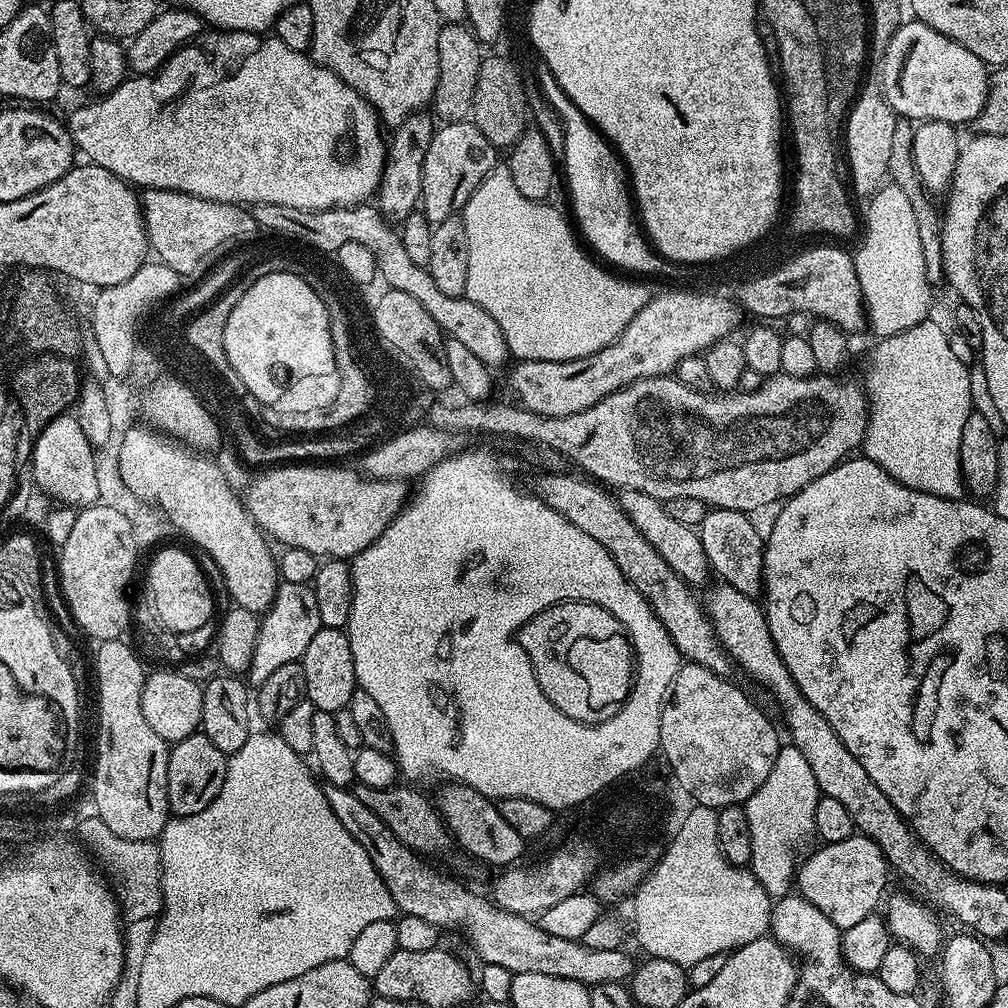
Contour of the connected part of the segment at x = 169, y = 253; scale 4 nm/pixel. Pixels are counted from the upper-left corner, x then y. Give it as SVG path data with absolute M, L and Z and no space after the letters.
M149 188L143 193L142 207L144 229L148 231L148 242L154 256L156 252L155 259L161 264L170 266L170 270L174 270L181 278L188 279L189 276L192 282L199 281L201 277L207 275L215 267L225 250L243 245L255 232L258 232L256 219L252 217L251 211L242 204L214 202L185 192Z

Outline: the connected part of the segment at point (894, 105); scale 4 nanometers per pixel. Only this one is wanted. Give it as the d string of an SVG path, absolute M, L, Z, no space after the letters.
M915 18L900 25L879 62L878 79L885 102L905 121L971 125L986 102L989 65L954 38L938 34L938 30Z

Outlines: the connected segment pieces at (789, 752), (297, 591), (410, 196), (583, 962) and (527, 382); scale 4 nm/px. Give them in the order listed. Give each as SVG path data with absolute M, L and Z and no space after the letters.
M782 746L766 782L750 794L742 807L746 814L746 823L750 825L750 850L752 863L750 871L762 882L762 890L778 901L789 895L794 888L794 873L798 867L796 847L809 835L815 833L814 809L818 807L822 793L814 778L802 750L791 746Z
M281 583L267 612L260 616L258 642L254 642L254 658L250 658L250 666L246 673L247 683L252 686L264 684L266 678L274 674L274 670L297 663L321 626L318 601L315 600L309 585Z
M421 110L415 116L409 116L399 128L391 133L386 144L386 159L384 174L380 179L380 190L374 200L389 222L402 222L412 212L417 211L422 194L422 162L426 162L426 150L430 150L432 133L434 131L433 117L427 111Z
M325 783L322 788L322 798L328 803L328 811L334 814L334 818L338 818L338 822L342 822L342 830L348 832L350 838L356 840L358 846L362 846L362 850L366 850L366 854L370 854L370 860L374 862L384 885L390 890L397 909L405 916L422 918L441 930L449 928L452 932L461 932L472 943L472 948L476 951L480 962L502 966L514 974L550 974L553 978L570 978L574 982L582 982L589 986L602 982L624 982L631 977L634 971L634 960L631 960L624 953L624 950L620 948L594 950L581 941L557 938L554 934L546 934L546 930L542 930L535 919L529 918L527 915L507 912L493 903L487 895L484 895L485 897L479 896L478 893L471 892L466 885L459 884L454 877L446 876L431 868L424 861L427 859L405 846L396 837L394 830L390 830L390 826L386 826L386 822L382 822L382 818L378 818L378 814L371 812L356 797L356 793L351 787L339 788L333 784Z
M685 291L664 292L661 296L653 295L634 314L631 322L624 327L622 334L613 344L607 344L602 350L590 354L587 358L577 360L530 360L520 358L507 369L508 388L513 392L520 407L534 410L534 414L547 416L565 416L585 412L594 402L602 402L610 394L614 394L626 384L633 384L642 378L667 376L675 373L678 362L687 356L698 356L707 352L709 346L719 340L727 340L740 324L742 312L735 303L732 304L723 294L713 294L711 291Z

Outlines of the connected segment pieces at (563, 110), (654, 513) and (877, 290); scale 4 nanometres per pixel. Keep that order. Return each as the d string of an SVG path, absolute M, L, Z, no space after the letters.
M543 62L537 63L536 76L540 79L540 88L544 91L549 106L560 115L560 124L564 127L562 172L563 175L564 172L568 175L568 192L572 195L572 208L576 211L575 223L578 228L580 223L579 231L582 236L584 231L585 236L583 239L588 239L609 260L609 265L617 264L618 267L625 268L628 271L625 273L651 274L655 269L665 269L664 257L649 243L645 233L638 227L626 169L616 149L584 117L582 110L574 106L572 99L564 93L562 86L558 86L554 74Z
M621 488L618 492L618 499L622 510L626 510L630 522L634 522L634 526L638 526L638 530L641 531L642 538L646 538L646 542L650 542L650 546L654 546L654 550L658 550L662 558L666 558L674 574L681 576L689 586L709 583L710 569L706 550L702 550L700 533L696 528L682 526L682 522L677 522L671 514L666 514L663 500L650 498L650 494L642 494L642 490Z
M888 182L873 192L867 204L868 217L862 220L864 241L860 249L855 249L854 259L864 295L867 327L873 328L877 337L887 338L929 319L934 288L927 282L917 219L906 195L896 184Z

